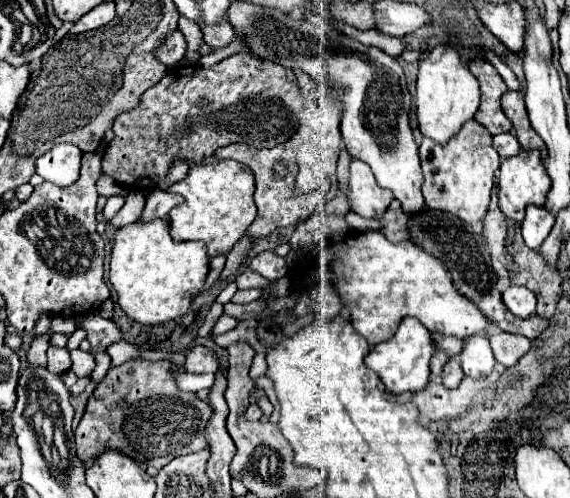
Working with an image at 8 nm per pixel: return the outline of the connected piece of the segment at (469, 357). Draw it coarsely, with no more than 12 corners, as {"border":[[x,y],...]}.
{"border":[[485,336],[465,340],[465,376],[481,380],[493,372],[495,358]]}

